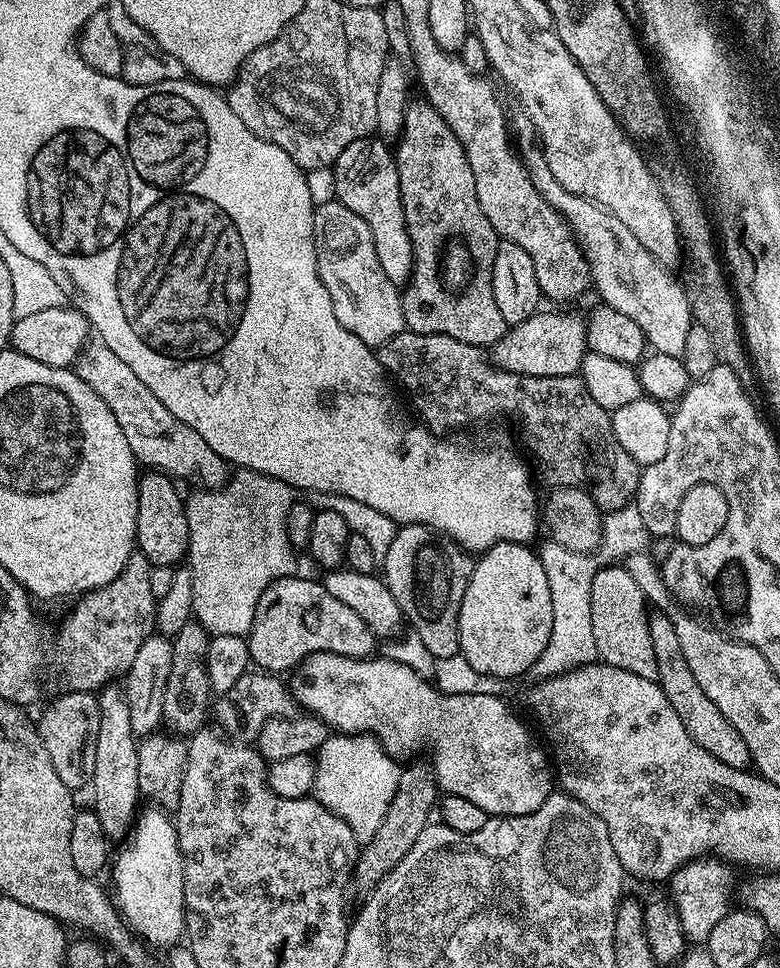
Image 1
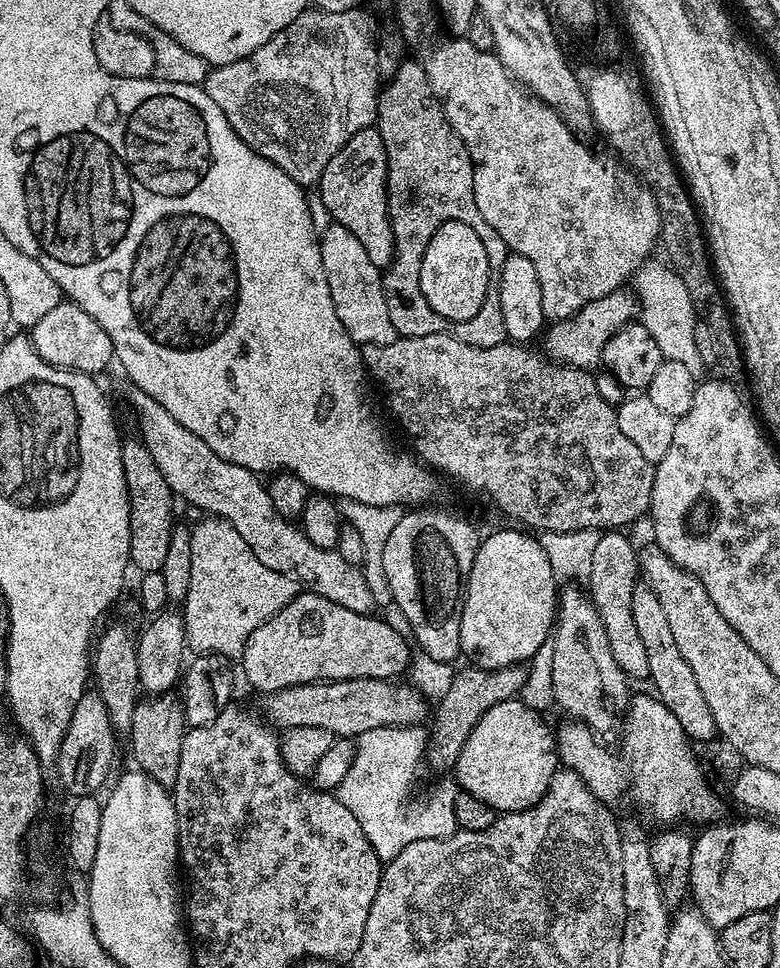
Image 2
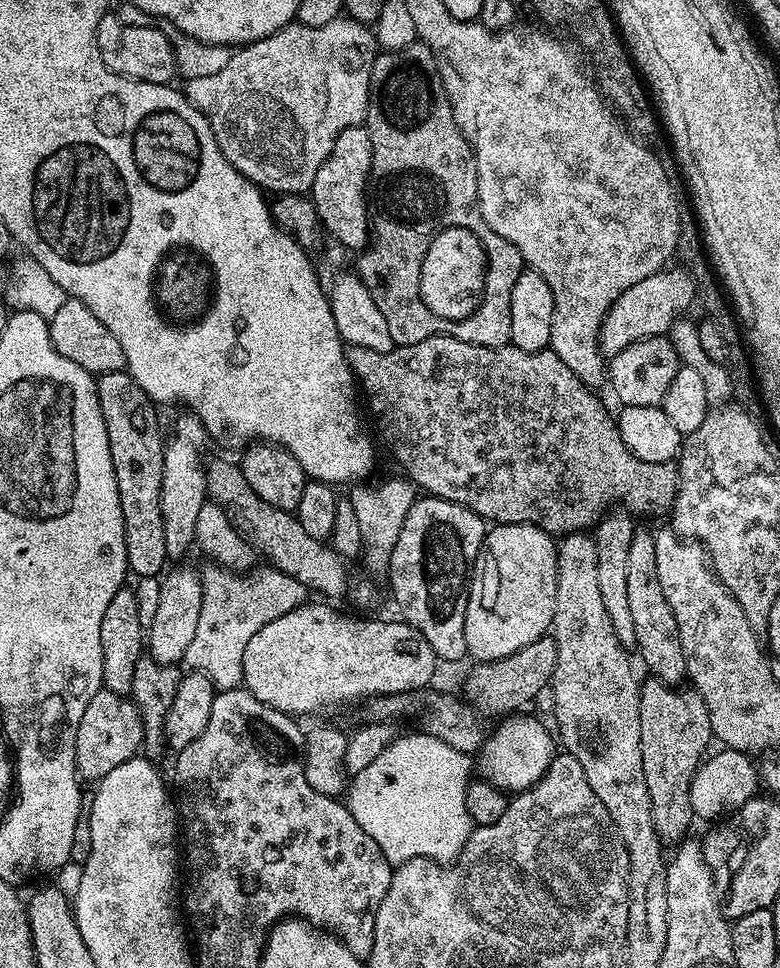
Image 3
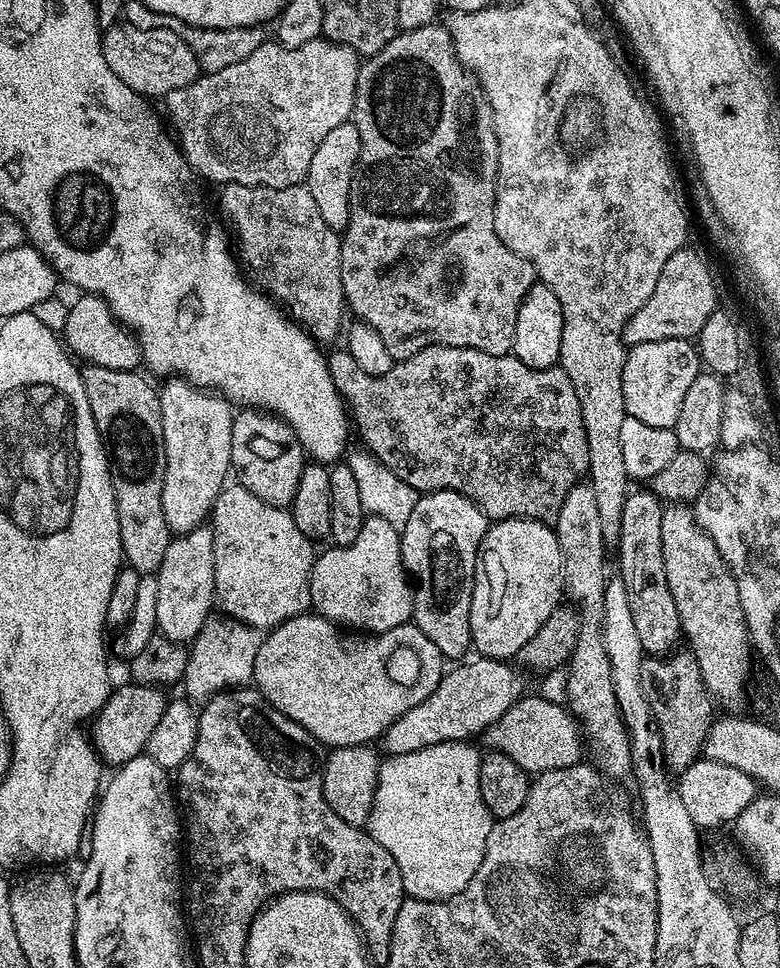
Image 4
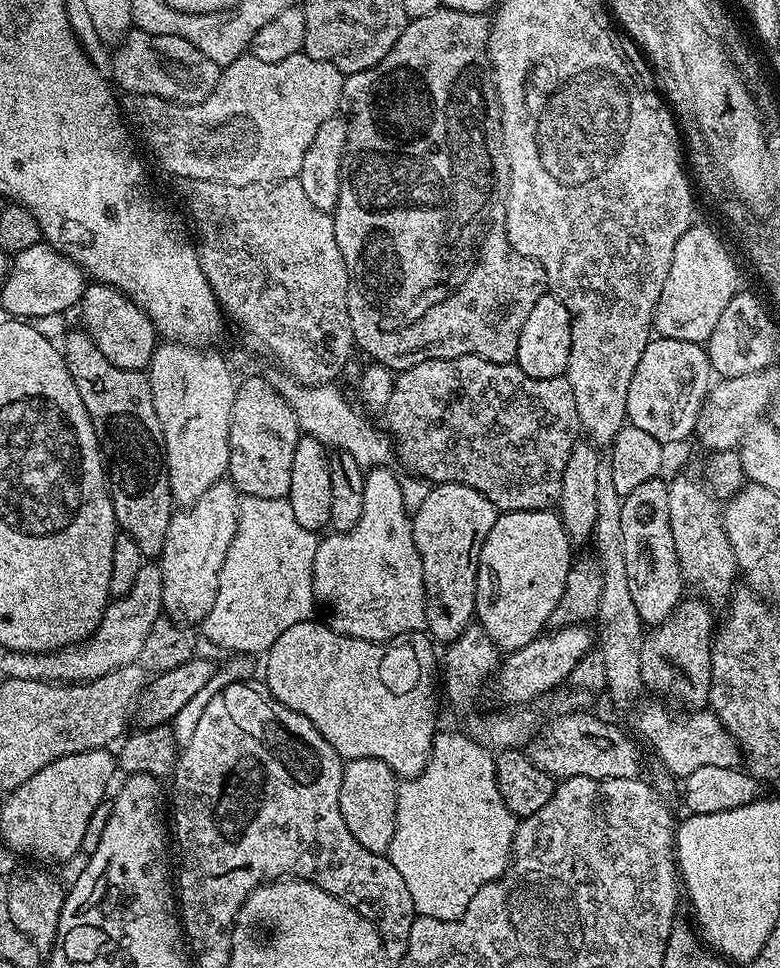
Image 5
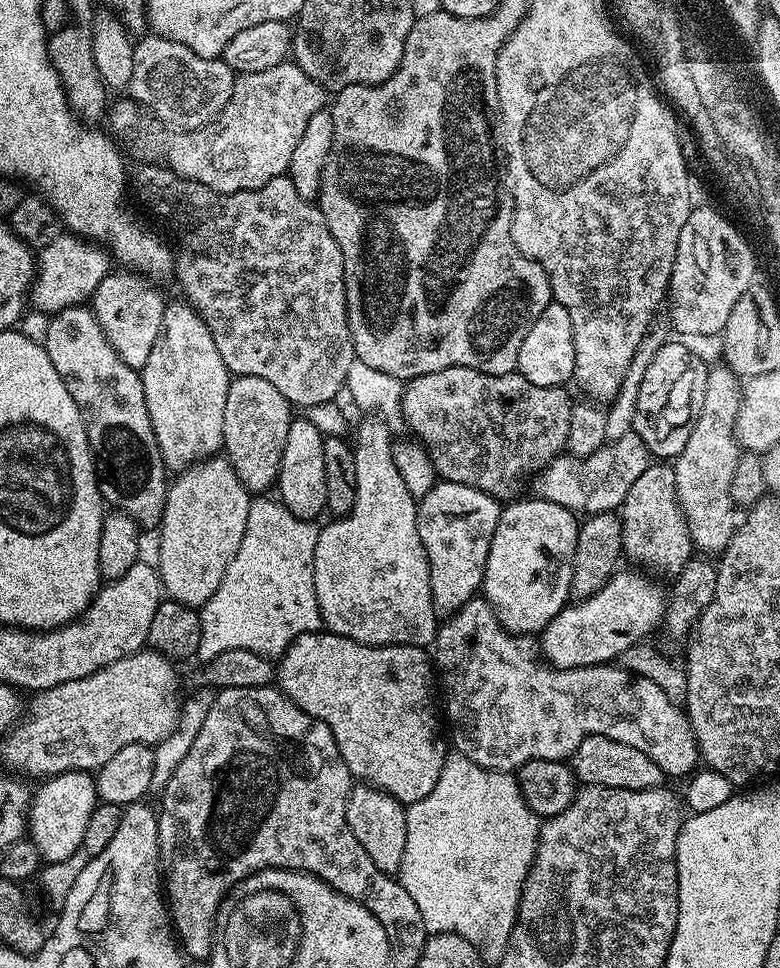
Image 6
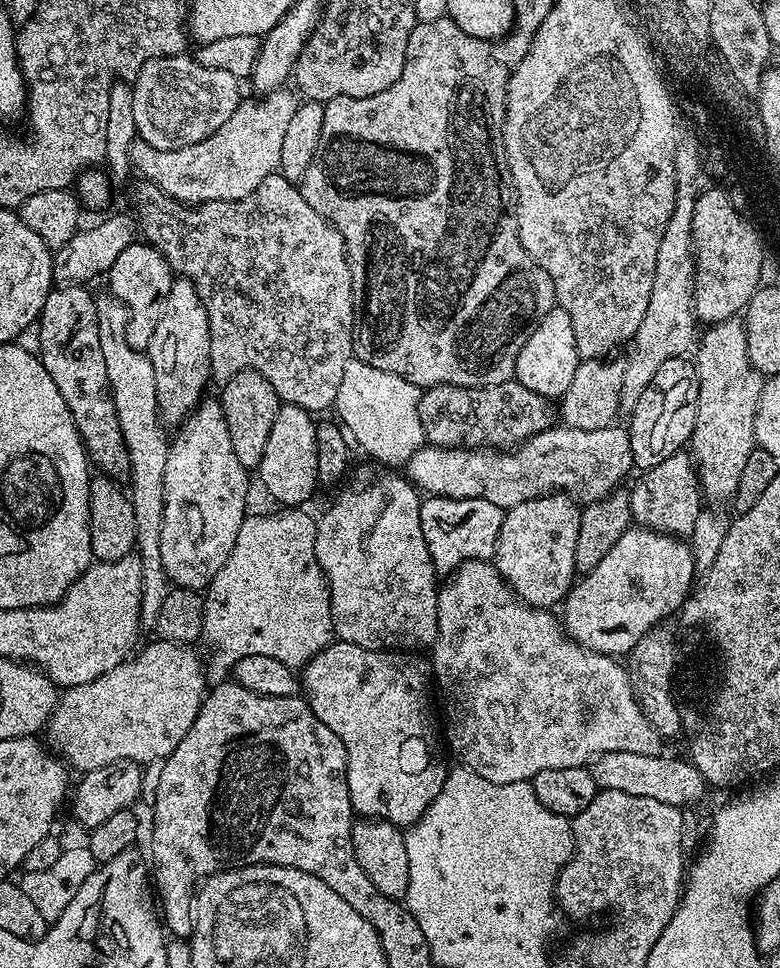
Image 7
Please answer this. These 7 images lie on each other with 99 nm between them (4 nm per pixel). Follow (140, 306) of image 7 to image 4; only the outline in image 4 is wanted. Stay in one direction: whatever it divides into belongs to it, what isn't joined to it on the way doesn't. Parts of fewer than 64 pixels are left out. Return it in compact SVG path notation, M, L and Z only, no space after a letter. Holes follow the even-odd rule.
M77 295L76 301L68 304L68 317L62 333L63 343L69 353L81 361L106 366L106 370L139 369L142 364L140 344L125 325L116 319L110 306L101 296Z

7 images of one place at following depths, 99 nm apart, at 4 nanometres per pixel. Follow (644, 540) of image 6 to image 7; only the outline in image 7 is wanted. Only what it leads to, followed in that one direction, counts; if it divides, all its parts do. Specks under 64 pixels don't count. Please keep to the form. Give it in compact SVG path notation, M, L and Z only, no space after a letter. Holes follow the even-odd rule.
M681 450L670 454L666 462L658 462L658 466L643 469L639 475L636 485L628 492L633 521L639 527L664 532L667 536L691 537L694 522L698 522L698 514L702 511L700 477L696 474L695 459Z

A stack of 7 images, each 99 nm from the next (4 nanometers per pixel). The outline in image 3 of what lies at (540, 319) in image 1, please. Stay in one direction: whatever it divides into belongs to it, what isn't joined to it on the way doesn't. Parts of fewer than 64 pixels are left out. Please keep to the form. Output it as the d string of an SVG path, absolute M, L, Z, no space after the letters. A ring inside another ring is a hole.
M661 270L650 274L650 278L642 278L642 282L630 286L630 290L626 290L613 302L607 318L600 327L600 353L603 356L617 356L622 354L622 350L626 350L626 346L634 346L634 342L665 335L678 317L687 313L684 311L691 304L693 306L698 293L691 275L684 270L668 271Z

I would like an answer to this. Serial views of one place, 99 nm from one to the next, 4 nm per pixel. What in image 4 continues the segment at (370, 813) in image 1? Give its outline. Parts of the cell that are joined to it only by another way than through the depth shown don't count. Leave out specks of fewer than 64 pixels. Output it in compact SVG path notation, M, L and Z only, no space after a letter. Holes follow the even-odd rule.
M442 742L414 750L414 754L388 756L381 763L374 806L366 825L367 831L398 862L405 893L413 900L448 900L457 896L474 878L486 850L486 838L494 818L486 810L478 786L481 749L468 742Z

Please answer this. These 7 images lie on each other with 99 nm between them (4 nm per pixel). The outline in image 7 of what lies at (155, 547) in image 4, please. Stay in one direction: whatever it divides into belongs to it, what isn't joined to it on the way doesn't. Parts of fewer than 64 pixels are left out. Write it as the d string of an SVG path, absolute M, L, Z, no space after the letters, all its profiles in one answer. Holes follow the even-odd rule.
M65 283L63 286L53 287L52 293L40 311L39 326L42 334L42 346L39 357L46 366L46 374L54 378L54 386L58 386L58 394L66 398L66 406L76 423L76 429L84 442L88 459L96 464L101 473L113 478L127 477L129 475L129 458L126 442L122 438L122 426L118 422L116 407L112 401L112 391L108 389L108 375L106 362L102 362L102 342L98 342L98 310L96 309L96 296L88 293L87 287L80 284Z

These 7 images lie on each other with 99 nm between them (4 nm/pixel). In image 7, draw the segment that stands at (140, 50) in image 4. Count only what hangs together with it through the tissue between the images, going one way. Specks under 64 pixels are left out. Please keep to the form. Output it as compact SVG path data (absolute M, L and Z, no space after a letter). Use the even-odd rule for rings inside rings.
M192 54L159 56L148 60L140 67L132 84L134 122L139 139L150 142L154 150L178 150L210 138L218 129L226 126L226 122L242 102L240 84L241 81L234 74L226 74L226 70L214 70L210 66L202 66Z

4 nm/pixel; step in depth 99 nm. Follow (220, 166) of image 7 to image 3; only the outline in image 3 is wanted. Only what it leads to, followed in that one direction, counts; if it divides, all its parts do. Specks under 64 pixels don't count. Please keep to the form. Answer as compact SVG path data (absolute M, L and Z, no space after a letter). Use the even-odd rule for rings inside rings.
M337 18L326 22L326 26L306 26L293 22L253 44L243 45L233 51L229 64L218 74L209 74L206 78L194 78L187 81L186 95L188 101L200 111L210 122L210 130L214 130L214 138L230 166L238 170L247 180L254 182L261 190L272 194L304 194L311 189L314 174L318 174L318 166L326 162L338 134L347 128L354 128L364 124L364 116L368 113L368 99L370 98L370 70L374 66L378 55L378 45L373 29L366 24L360 24L351 18Z

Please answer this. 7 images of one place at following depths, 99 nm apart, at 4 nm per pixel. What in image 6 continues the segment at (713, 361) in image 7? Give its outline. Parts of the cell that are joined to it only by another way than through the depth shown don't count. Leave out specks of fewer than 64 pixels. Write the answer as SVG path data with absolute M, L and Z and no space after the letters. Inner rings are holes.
M727 366L719 367L709 367L702 410L694 422L694 430L690 430L686 446L674 458L678 502L688 523L693 549L700 554L723 552L738 527L738 509L732 503L732 482L742 455L741 444L736 440L742 380Z

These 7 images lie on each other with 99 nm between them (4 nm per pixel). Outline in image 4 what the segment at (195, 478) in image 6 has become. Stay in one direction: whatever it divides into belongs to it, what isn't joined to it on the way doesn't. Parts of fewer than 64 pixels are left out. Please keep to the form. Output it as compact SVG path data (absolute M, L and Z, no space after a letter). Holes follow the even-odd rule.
M201 526L189 532L173 535L166 550L166 558L162 558L162 566L154 575L158 582L156 627L159 635L187 645L196 639L196 635L214 612L216 587L214 586L214 538L211 527Z

